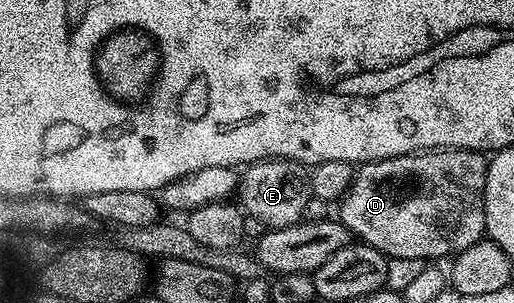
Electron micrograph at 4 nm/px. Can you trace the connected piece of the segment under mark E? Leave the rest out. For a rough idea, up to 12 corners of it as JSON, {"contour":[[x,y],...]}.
{"contour":[[297,161],[242,170],[237,201],[267,229],[297,225],[311,198]]}

